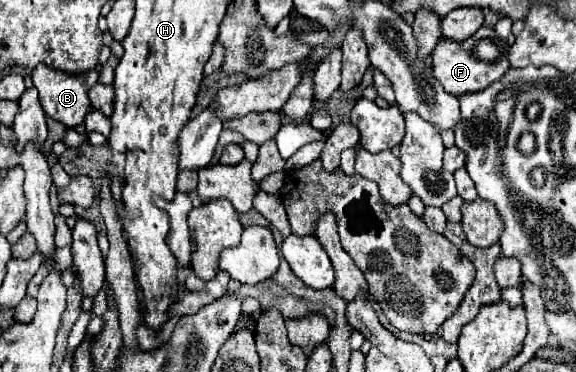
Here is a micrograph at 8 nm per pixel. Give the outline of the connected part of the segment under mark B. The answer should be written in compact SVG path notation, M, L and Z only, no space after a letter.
M38 64L32 70L32 80L40 92L40 104L46 112L46 116L62 122L68 128L76 128L84 122L84 116L92 108L90 100L88 100L88 90L92 88L94 82L98 82L98 70L96 68L94 68L94 72L84 72L84 76L68 76L66 72L56 72L56 70L46 68L44 64Z

